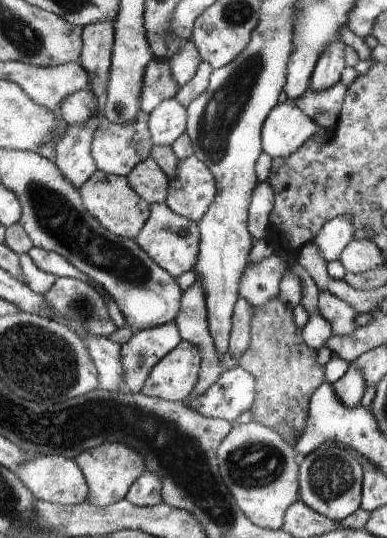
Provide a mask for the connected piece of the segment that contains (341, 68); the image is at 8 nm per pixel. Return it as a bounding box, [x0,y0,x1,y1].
[311,41,346,91]

